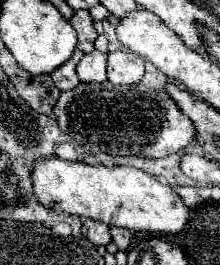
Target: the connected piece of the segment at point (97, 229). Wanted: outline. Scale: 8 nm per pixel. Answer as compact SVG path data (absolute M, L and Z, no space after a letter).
M86 219L84 225L82 225L82 235L94 243L94 245L108 245L112 241L110 237L110 231L108 231L108 225L104 223L98 223L94 219Z

